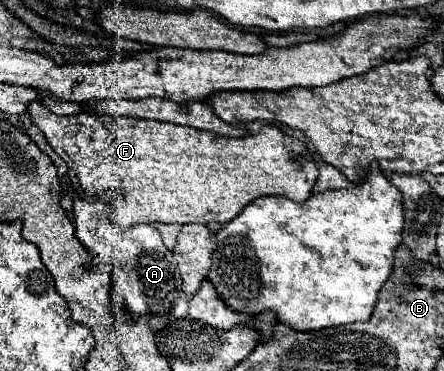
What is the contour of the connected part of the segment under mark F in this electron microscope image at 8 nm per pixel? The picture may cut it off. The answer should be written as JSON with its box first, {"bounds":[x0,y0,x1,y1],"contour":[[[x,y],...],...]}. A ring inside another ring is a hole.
{"bounds":[29,101,317,225],"contour":[[[31,101],[29,103],[29,115],[33,117],[33,123],[45,133],[45,137],[47,137],[47,141],[49,141],[49,145],[53,147],[53,151],[67,163],[67,167],[69,167],[69,177],[71,177],[71,183],[73,183],[73,187],[79,191],[79,195],[85,201],[103,201],[105,202],[109,208],[109,219],[111,219],[112,223],[123,225],[135,225],[135,223],[179,223],[179,225],[185,225],[185,223],[213,223],[213,221],[217,221],[217,223],[227,223],[227,221],[231,221],[233,217],[237,217],[239,213],[241,213],[241,209],[247,205],[247,203],[251,203],[253,199],[257,199],[257,197],[263,197],[263,195],[285,195],[285,197],[289,197],[289,199],[293,199],[293,201],[305,201],[309,195],[311,195],[311,191],[313,191],[313,185],[315,185],[315,181],[317,181],[317,165],[315,165],[315,161],[311,159],[311,155],[309,155],[309,151],[307,151],[307,147],[305,147],[305,143],[303,141],[299,141],[299,139],[293,139],[293,137],[289,137],[289,135],[285,135],[277,125],[265,125],[263,127],[263,133],[255,133],[255,135],[247,135],[247,137],[239,137],[239,139],[233,139],[233,137],[219,137],[219,135],[215,135],[215,133],[209,133],[209,131],[197,131],[197,129],[193,129],[193,127],[183,127],[183,125],[169,125],[169,123],[159,123],[159,121],[149,120],[149,119],[133,119],[133,117],[119,117],[119,115],[95,115],[95,113],[79,113],[79,115],[55,115],[55,113],[51,113],[45,105],[41,105],[39,101]],[[295,151],[307,151],[307,165],[299,165],[297,163],[297,153]]]}

